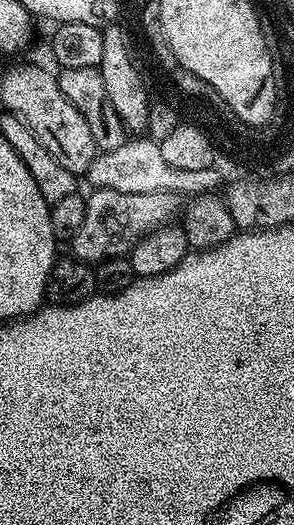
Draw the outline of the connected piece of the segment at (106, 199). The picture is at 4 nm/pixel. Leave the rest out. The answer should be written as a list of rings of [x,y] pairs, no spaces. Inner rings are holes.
[[[95,188],[90,192],[85,198],[86,212],[82,225],[68,243],[72,249],[71,256],[89,265],[129,254],[141,238],[169,224],[182,209],[182,199],[177,193],[120,192],[110,188]]]

